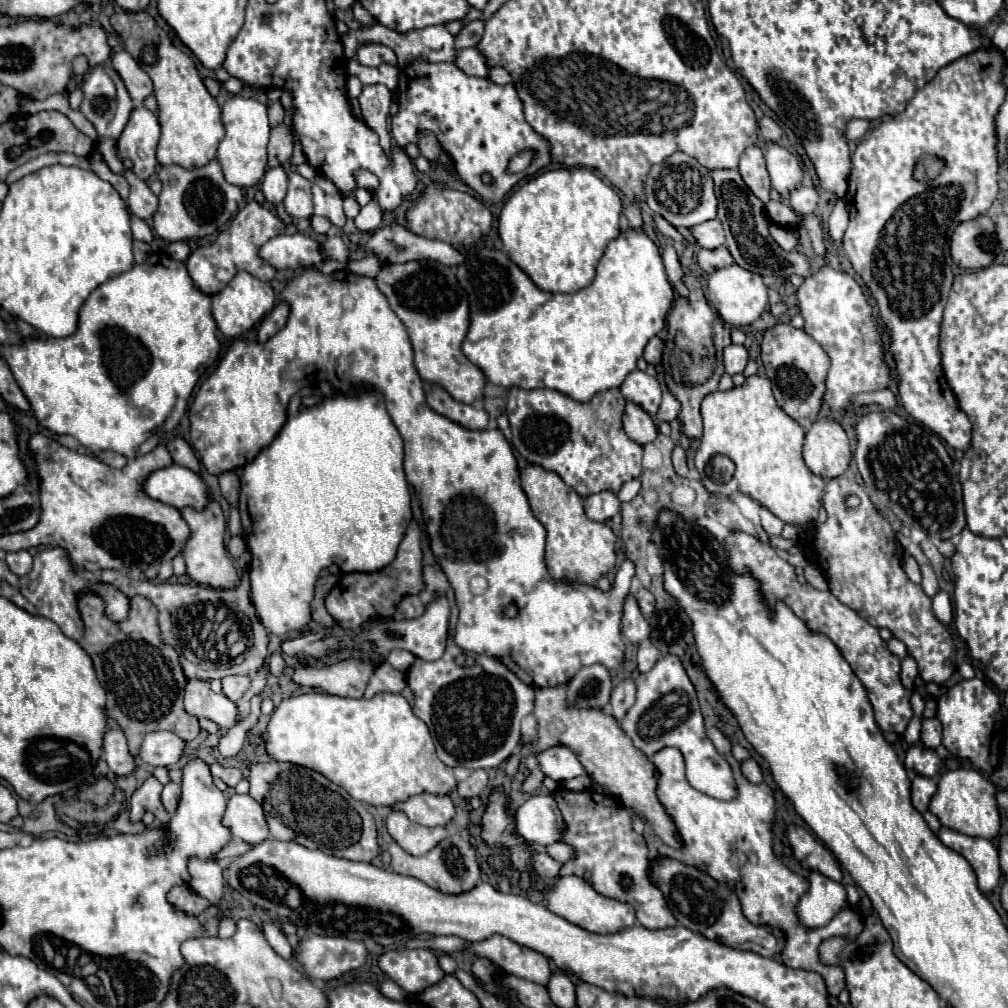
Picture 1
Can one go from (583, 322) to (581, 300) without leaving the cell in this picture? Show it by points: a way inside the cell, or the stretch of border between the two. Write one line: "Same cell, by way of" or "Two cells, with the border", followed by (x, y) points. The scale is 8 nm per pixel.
Same cell, by way of (582, 311)

